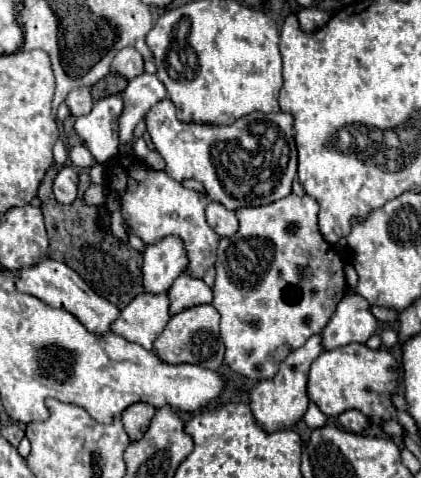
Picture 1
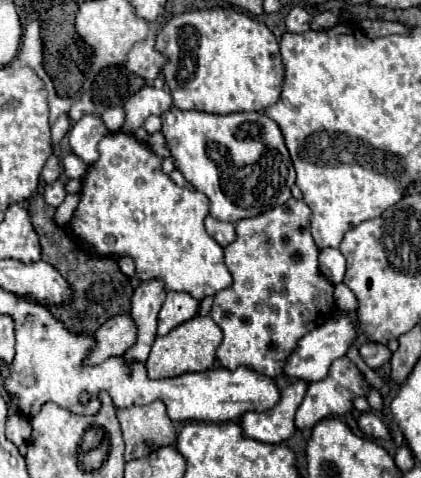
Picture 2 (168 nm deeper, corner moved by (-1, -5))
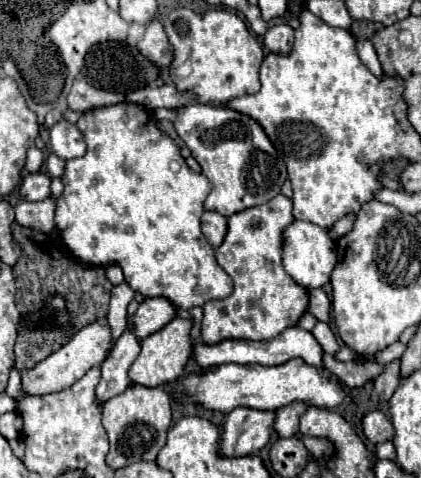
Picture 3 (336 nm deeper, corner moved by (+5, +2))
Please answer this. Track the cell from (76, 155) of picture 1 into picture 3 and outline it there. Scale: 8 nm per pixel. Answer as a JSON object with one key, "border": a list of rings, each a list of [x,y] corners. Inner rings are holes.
{"border":[[[50,154],[48,160],[46,160],[46,170],[48,170],[48,176],[62,176],[64,172],[64,166],[66,166],[66,160],[58,158],[56,154]]]}

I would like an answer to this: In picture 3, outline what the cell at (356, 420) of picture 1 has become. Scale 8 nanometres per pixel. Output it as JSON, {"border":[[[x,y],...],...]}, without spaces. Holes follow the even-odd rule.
{"border":[[[380,410],[368,412],[368,414],[362,418],[362,430],[364,430],[364,436],[366,436],[370,442],[374,442],[374,444],[392,440],[392,436],[394,436],[394,426],[392,426],[392,422],[390,422]]]}

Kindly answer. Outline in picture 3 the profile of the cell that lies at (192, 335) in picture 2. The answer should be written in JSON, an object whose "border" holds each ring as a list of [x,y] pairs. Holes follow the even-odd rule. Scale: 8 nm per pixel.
{"border":[[[176,316],[162,330],[146,336],[142,340],[142,352],[140,352],[140,356],[136,358],[136,362],[130,368],[132,382],[154,388],[154,386],[162,386],[166,382],[176,380],[184,372],[184,368],[186,368],[186,364],[188,364],[188,360],[190,360],[190,356],[194,352],[194,340],[190,336],[190,330],[192,330],[192,318]]]}

